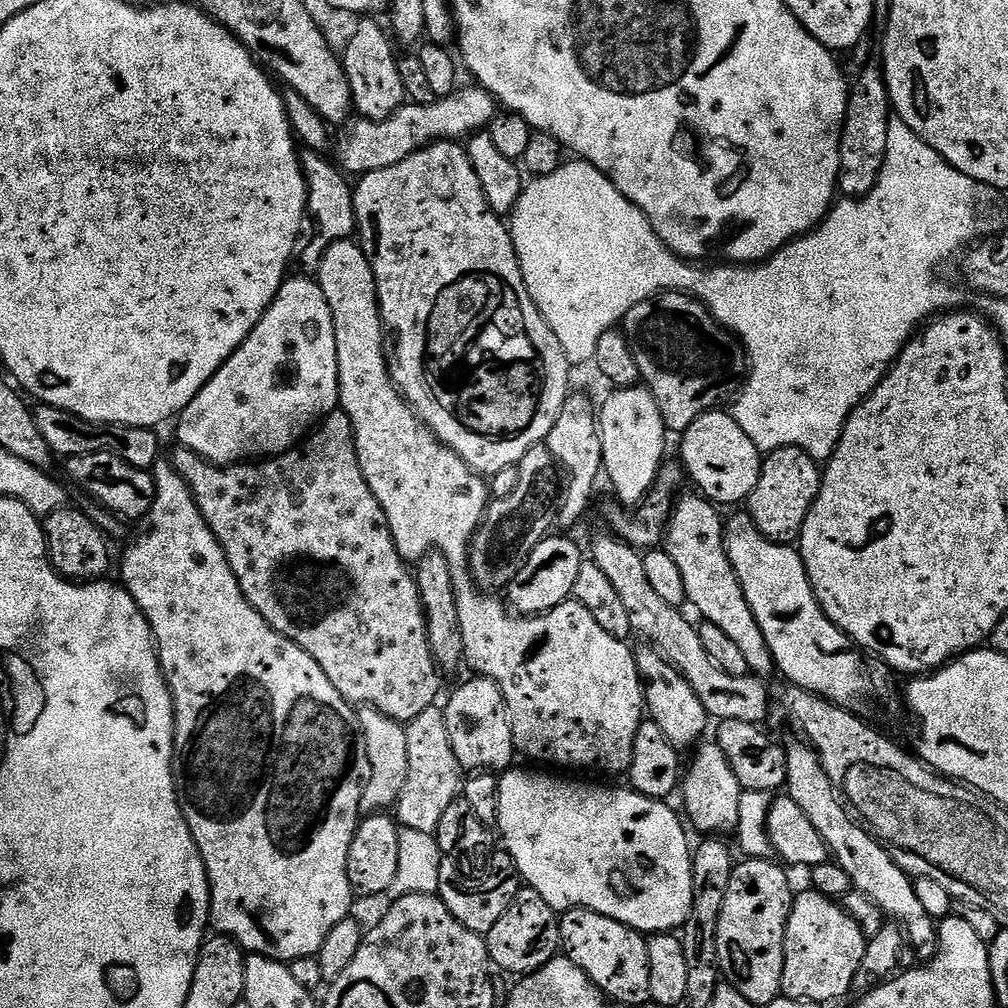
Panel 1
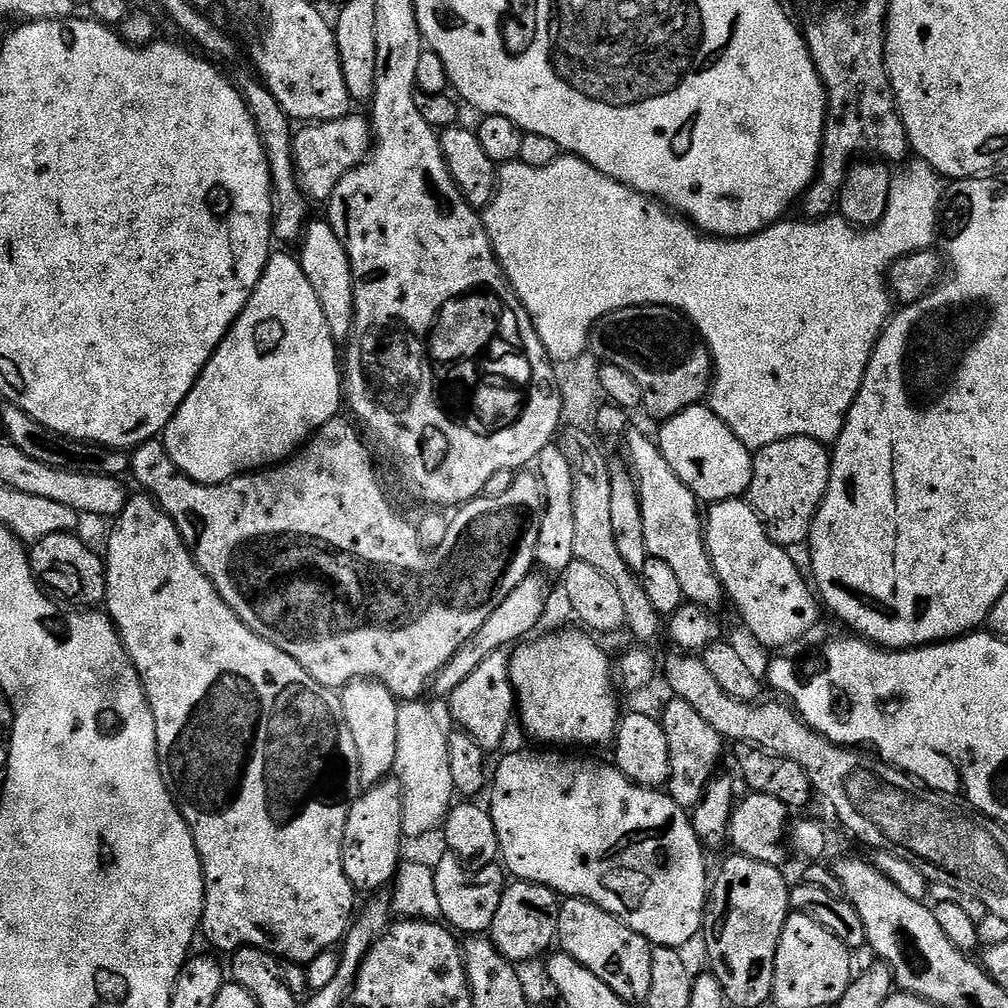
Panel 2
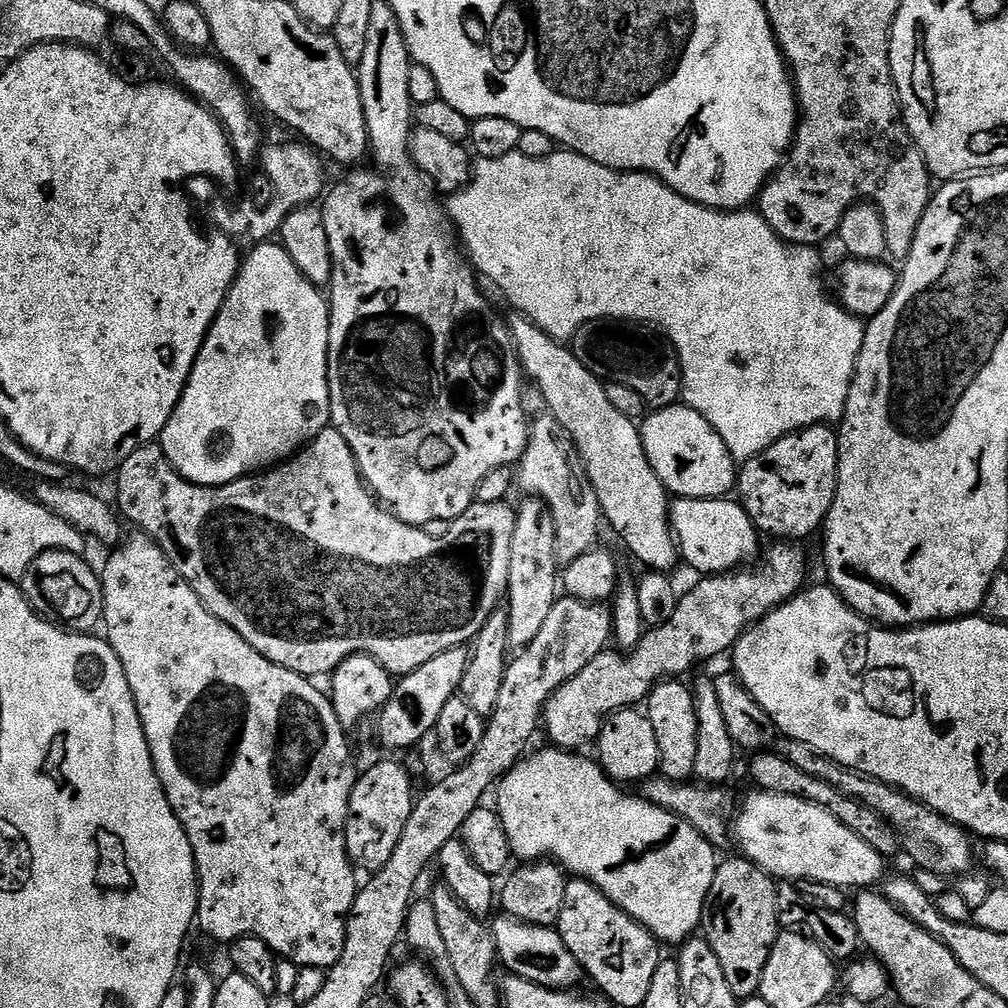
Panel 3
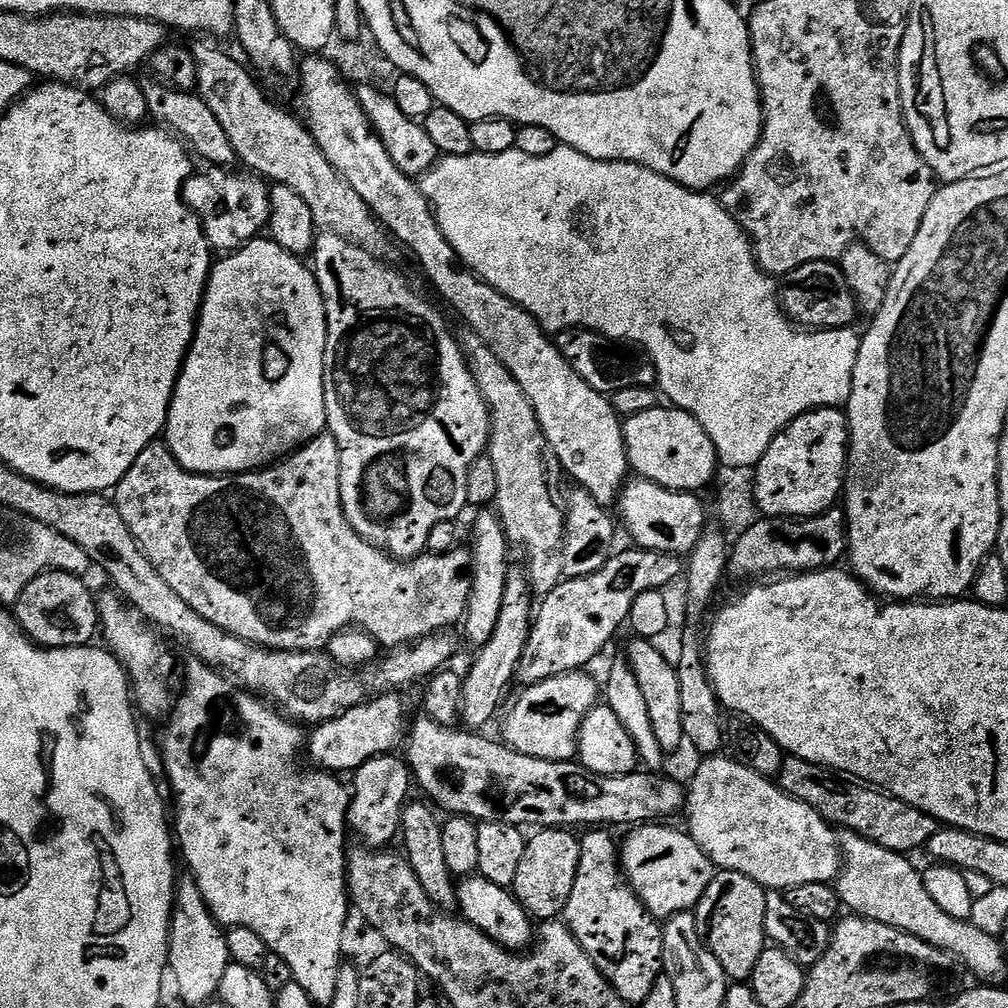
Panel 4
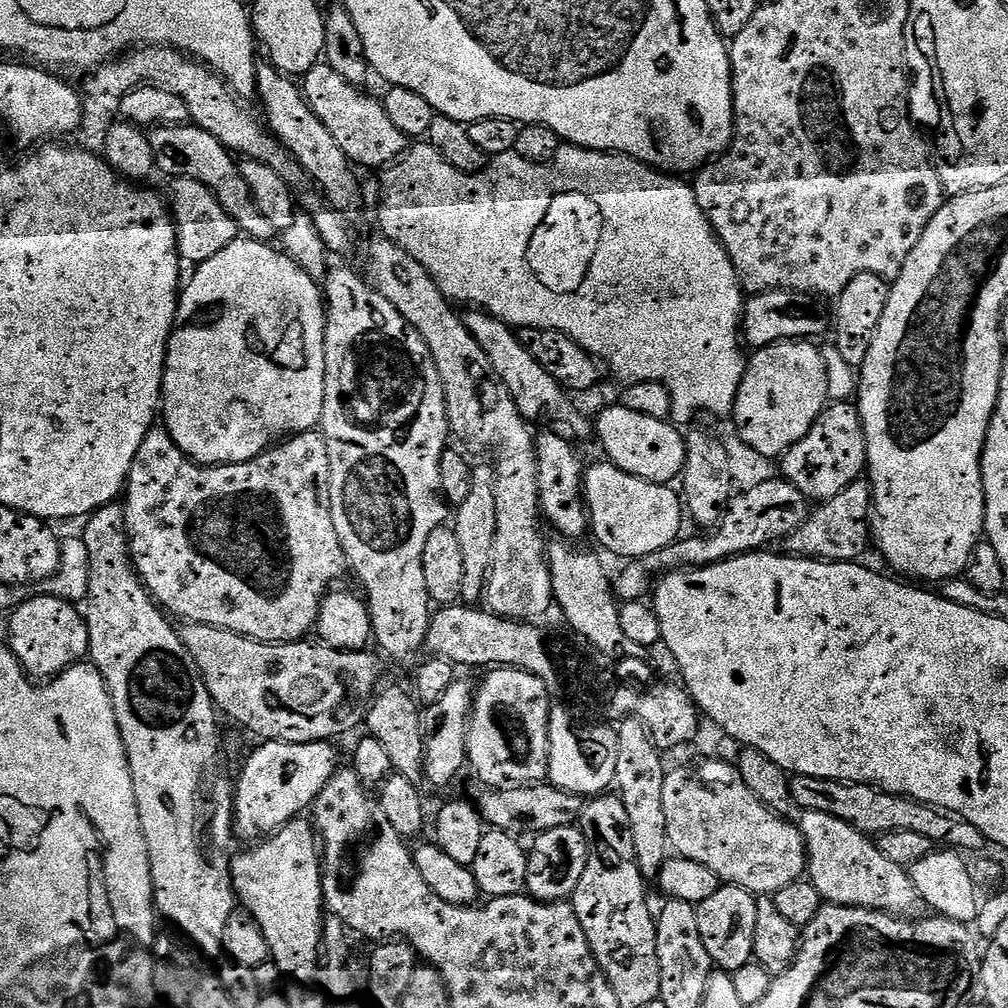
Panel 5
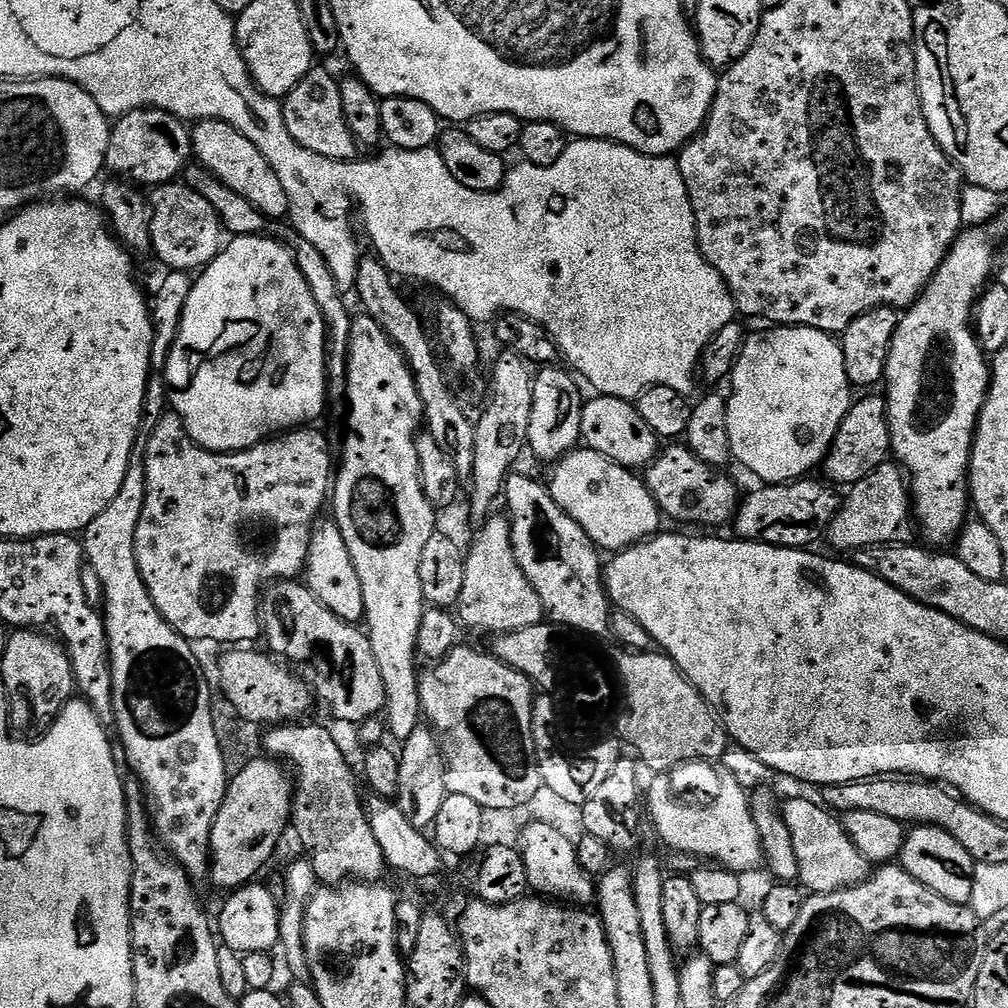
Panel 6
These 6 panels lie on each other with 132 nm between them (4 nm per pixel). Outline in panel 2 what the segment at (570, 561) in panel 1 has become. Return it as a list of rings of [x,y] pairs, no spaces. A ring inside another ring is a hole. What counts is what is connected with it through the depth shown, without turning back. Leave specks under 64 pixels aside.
[[[530,574],[518,586],[514,586],[506,602],[502,602],[502,606],[498,606],[498,610],[494,610],[494,614],[490,614],[490,618],[486,618],[480,629],[460,647],[458,654],[454,654],[454,658],[450,658],[446,666],[442,666],[434,681],[434,689],[436,688],[441,698],[451,696],[455,688],[462,686],[462,682],[466,682],[466,678],[474,674],[478,662],[486,662],[490,654],[507,649],[509,647],[507,644],[515,645],[535,633],[532,631],[539,626],[540,619],[548,608],[548,584],[543,580],[545,579],[543,575],[540,575],[541,577],[536,575]]]

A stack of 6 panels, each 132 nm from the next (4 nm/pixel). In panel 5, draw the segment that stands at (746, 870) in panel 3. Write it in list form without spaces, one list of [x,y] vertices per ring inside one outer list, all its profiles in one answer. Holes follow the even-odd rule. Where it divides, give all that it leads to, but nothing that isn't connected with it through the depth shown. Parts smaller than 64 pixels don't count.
[[[724,884],[706,902],[696,905],[698,914],[698,934],[702,934],[702,943],[706,945],[706,954],[710,954],[713,965],[719,971],[734,973],[742,970],[742,966],[753,963],[754,960],[754,922],[758,919],[756,896],[740,888],[736,884]]]

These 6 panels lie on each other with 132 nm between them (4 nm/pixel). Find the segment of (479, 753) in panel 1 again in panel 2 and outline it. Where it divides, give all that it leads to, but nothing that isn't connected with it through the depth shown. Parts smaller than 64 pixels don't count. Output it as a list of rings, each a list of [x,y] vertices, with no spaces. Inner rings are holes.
[[[501,650],[490,654],[486,662],[478,662],[474,674],[462,682],[447,697],[448,712],[459,731],[470,734],[478,746],[482,746],[485,754],[492,754],[495,748],[504,744],[508,736],[508,727],[514,724],[514,713],[517,711],[516,691],[512,689],[512,675],[510,674],[510,656]]]

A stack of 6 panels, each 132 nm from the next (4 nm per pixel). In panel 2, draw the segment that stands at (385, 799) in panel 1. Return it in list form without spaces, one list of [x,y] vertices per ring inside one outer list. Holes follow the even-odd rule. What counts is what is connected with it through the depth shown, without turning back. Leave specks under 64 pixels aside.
[[[354,680],[339,693],[342,714],[350,735],[358,750],[358,782],[361,789],[373,788],[375,784],[393,775],[398,749],[398,714],[401,705],[396,696],[386,690],[377,680]]]

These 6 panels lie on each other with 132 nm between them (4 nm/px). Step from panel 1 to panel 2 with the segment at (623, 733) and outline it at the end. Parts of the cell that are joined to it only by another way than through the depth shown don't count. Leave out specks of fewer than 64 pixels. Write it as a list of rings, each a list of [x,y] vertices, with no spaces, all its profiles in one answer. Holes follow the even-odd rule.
[[[313,219],[302,233],[298,244],[298,259],[310,286],[314,286],[314,294],[318,294],[318,302],[322,302],[322,314],[326,314],[326,326],[330,326],[333,340],[344,342],[352,333],[354,322],[354,282],[350,258],[342,242],[338,242],[327,219],[315,220]],[[587,631],[580,632],[552,632],[541,640],[529,639],[521,643],[510,656],[510,674],[512,675],[512,689],[516,691],[516,703],[518,705],[518,724],[521,724],[530,735],[536,740],[541,740],[544,746],[564,746],[560,744],[573,744],[576,748],[600,748],[603,744],[611,745],[616,739],[616,730],[620,727],[622,711],[620,704],[616,701],[616,692],[612,689],[614,684],[614,664],[608,661],[608,656],[595,644],[593,637]]]

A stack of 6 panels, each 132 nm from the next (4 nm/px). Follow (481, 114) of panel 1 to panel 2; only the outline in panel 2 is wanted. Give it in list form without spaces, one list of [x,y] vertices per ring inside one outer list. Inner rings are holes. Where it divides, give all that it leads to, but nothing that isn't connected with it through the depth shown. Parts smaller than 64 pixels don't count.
[[[349,114],[342,120],[322,120],[308,122],[292,138],[292,157],[296,163],[296,172],[300,186],[311,201],[326,202],[338,186],[338,182],[352,168],[368,159],[372,151],[374,137],[372,125],[355,114]]]

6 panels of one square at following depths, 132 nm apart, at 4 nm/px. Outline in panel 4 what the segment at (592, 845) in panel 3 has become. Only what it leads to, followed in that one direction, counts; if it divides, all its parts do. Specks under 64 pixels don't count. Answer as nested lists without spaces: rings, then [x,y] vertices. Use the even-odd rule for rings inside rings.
[[[649,822],[633,827],[619,849],[620,867],[628,887],[644,903],[646,911],[660,922],[679,912],[693,911],[718,871],[712,859],[687,831],[680,829],[679,832],[676,828],[663,828],[662,825]]]

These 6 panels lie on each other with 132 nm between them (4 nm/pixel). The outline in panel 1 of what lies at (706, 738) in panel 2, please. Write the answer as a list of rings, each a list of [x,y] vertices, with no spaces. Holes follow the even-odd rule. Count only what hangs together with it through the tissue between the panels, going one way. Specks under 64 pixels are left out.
[[[704,742],[691,753],[691,756],[692,761],[689,764],[687,761],[686,771],[682,776],[685,812],[683,815],[687,823],[704,832],[700,834],[735,833],[742,789],[738,778],[734,778],[734,770],[730,770],[730,762],[726,762],[726,754],[722,754],[722,750],[714,742]]]

